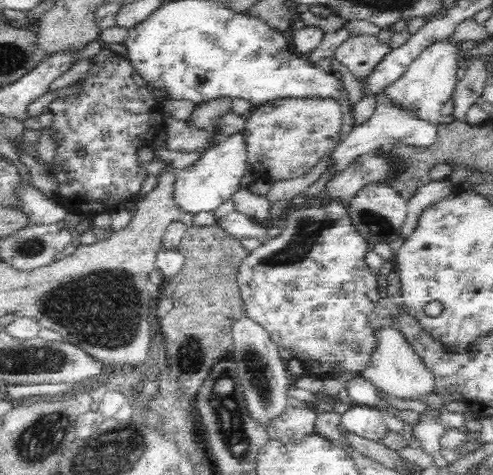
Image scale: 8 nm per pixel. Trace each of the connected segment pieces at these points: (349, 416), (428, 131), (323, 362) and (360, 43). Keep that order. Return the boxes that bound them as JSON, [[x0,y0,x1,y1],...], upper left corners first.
[[341,404,387,442],[327,93,438,172],[237,198,382,379],[333,35,390,82]]

